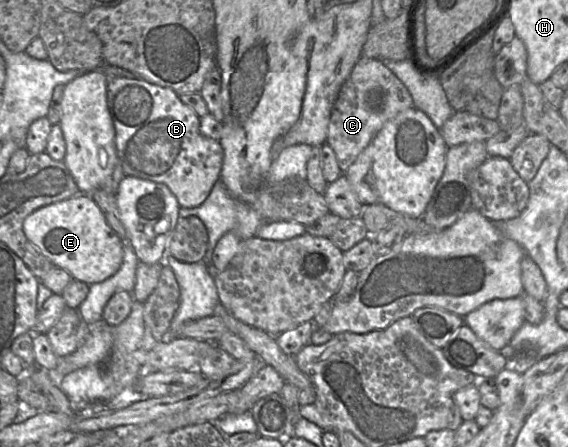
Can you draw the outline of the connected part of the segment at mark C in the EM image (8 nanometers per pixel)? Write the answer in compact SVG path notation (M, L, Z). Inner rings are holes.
M360 58L339 92L328 126L326 143L334 150L342 173L355 162L386 121L411 107L411 94L382 61Z

